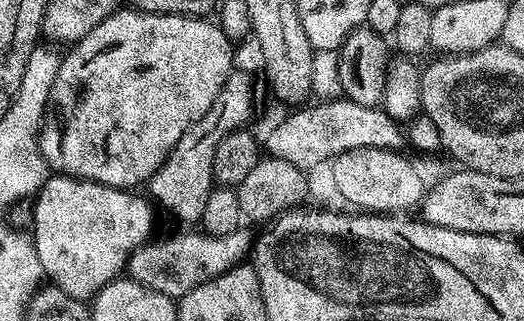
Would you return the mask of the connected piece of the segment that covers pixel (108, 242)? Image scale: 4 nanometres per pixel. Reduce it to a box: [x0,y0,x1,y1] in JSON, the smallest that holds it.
[30,176,153,303]

